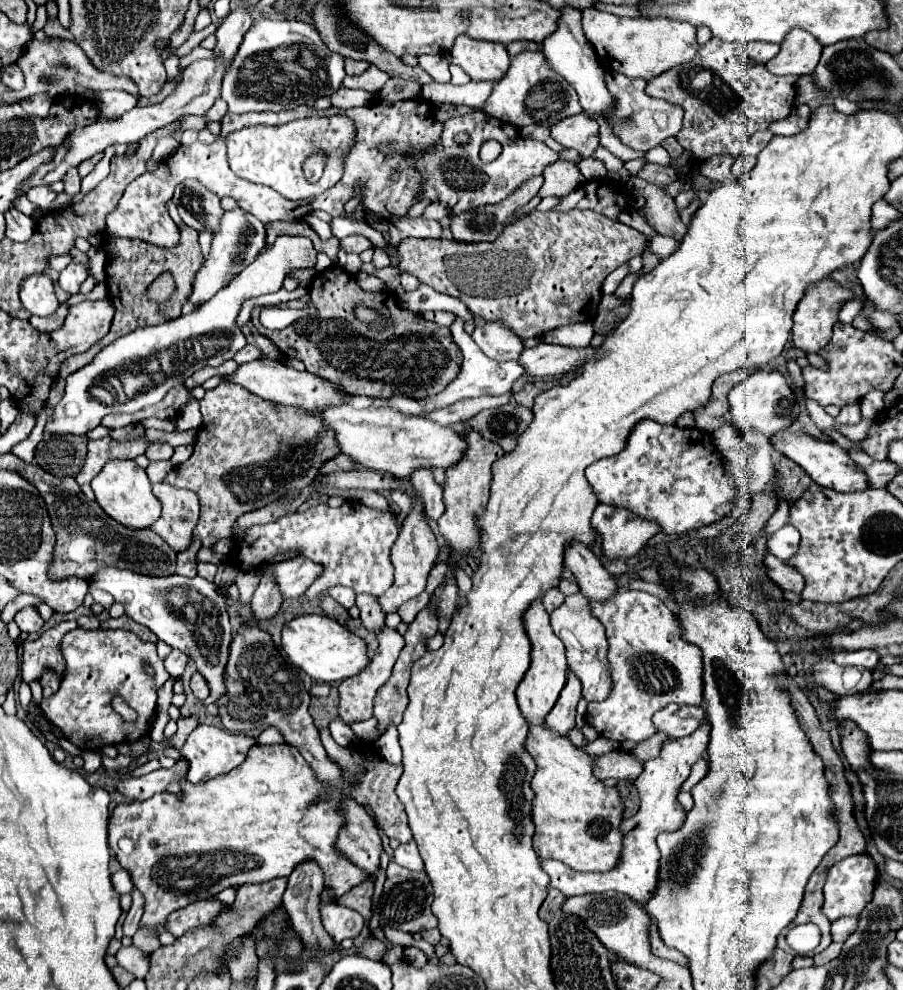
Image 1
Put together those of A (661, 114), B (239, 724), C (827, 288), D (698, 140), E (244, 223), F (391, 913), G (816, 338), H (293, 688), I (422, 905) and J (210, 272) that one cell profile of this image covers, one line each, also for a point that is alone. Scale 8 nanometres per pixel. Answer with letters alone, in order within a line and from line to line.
A
B H
C G
D
E J
F I

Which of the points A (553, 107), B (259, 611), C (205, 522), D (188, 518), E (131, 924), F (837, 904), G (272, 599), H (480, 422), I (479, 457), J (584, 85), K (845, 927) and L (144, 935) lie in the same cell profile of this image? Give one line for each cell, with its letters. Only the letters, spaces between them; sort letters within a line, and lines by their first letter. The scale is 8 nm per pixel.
A
B G
C
D
E
F
H
I
J
K
L

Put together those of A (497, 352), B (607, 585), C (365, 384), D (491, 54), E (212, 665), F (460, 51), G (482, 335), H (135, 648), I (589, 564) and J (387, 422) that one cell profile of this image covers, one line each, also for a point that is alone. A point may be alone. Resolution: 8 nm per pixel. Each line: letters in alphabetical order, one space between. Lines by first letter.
A G
B I
C
D F
E
H
J

